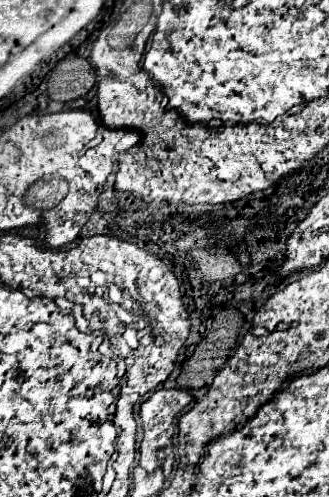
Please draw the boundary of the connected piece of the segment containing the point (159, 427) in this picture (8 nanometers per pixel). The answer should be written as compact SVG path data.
M158 389L154 391L142 405L140 405L140 419L142 419L142 429L144 429L144 439L140 443L140 465L148 471L154 471L160 467L156 459L156 449L166 449L166 461L162 463L162 473L164 477L170 475L174 455L172 455L172 433L174 433L174 419L178 413L184 411L184 407L192 401L192 393L182 391L182 389Z

